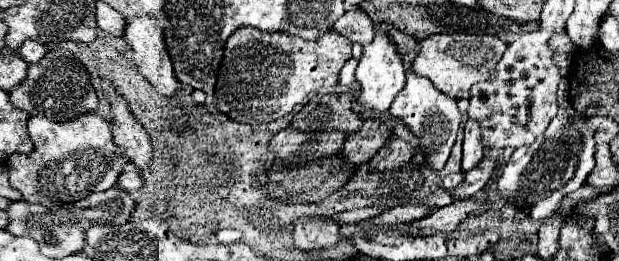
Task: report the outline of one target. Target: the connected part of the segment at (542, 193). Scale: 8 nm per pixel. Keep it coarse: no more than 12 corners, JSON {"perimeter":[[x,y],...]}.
{"perimeter":[[566,31],[550,37],[558,115],[518,147],[498,181],[544,221],[594,169],[594,129],[568,113]]}

